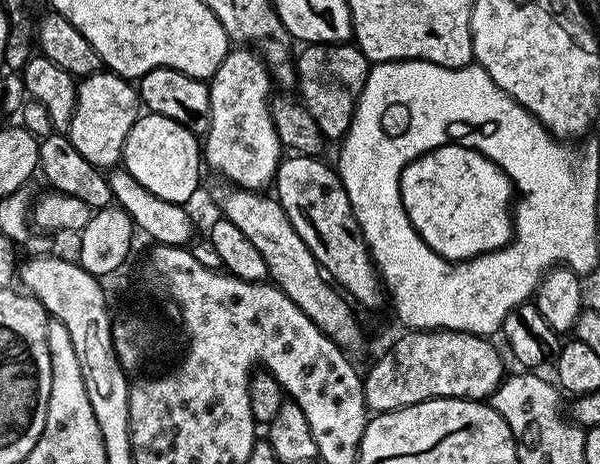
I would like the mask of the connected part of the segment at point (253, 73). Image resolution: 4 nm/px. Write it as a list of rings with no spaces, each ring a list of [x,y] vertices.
[[[249,46],[230,50],[209,84],[211,126],[203,136],[203,160],[221,175],[218,177],[242,190],[268,189],[283,159],[279,134],[269,113],[269,84],[271,73],[265,61]]]

